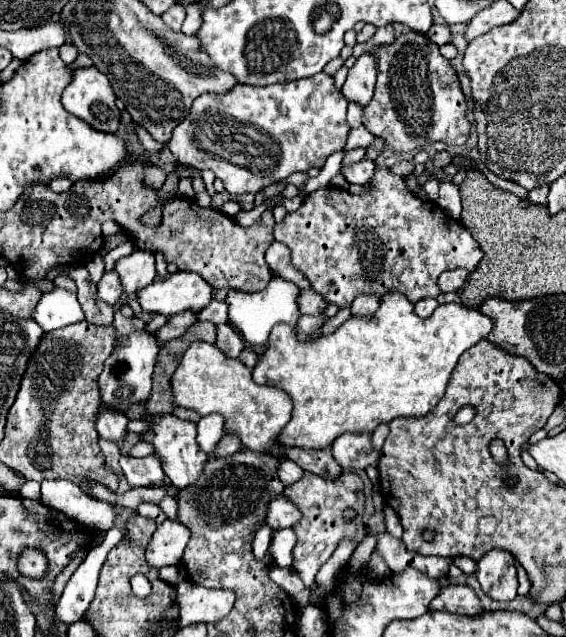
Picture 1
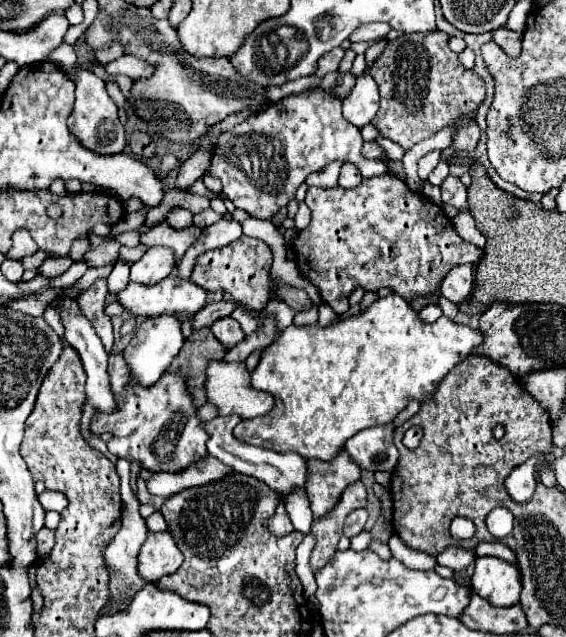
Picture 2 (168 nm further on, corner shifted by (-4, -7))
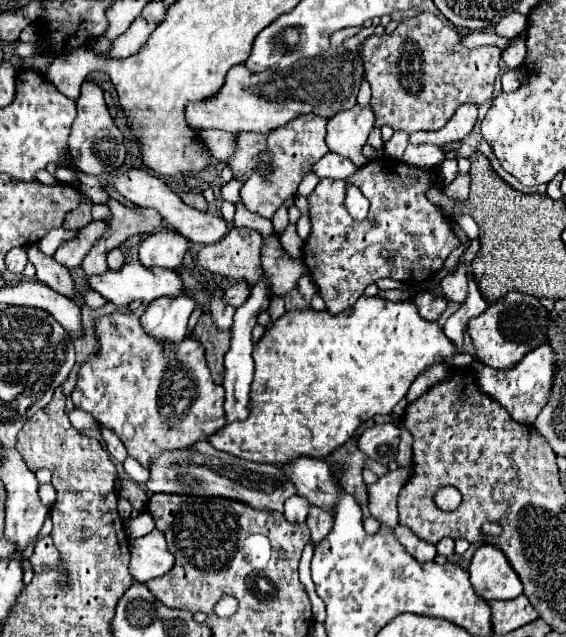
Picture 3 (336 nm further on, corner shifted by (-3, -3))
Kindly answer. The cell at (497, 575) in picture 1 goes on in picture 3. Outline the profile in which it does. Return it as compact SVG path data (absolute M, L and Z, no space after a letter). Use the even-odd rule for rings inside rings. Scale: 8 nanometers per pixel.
M479 545L469 565L471 585L485 601L507 601L523 593L519 575L509 565L507 557L495 545Z

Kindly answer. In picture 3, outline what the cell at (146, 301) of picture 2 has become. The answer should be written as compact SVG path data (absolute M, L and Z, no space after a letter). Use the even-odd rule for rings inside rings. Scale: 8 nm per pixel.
M139 261L123 263L123 267L117 269L117 271L107 269L101 275L91 275L91 277L87 277L87 281L89 281L89 287L93 291L97 291L101 297L105 297L107 301L115 303L117 307L127 307L135 299L139 299L143 303L151 303L157 297L179 295L181 289L183 289L183 281L175 271L163 269L163 267L145 267Z

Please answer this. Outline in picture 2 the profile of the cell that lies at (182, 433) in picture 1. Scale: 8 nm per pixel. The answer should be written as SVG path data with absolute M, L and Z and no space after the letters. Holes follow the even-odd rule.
M110 355L110 383L116 395L116 413L100 415L96 413L92 419L92 431L102 435L104 431L114 433L108 441L110 453L116 457L124 457L128 461L140 461L144 469L154 473L180 473L186 467L206 457L206 441L208 435L204 431L204 423L196 419L196 407L192 407L190 399L186 399L186 391L182 391L182 383L174 379L174 375L162 375L154 387L126 387L128 383L128 367L120 355Z

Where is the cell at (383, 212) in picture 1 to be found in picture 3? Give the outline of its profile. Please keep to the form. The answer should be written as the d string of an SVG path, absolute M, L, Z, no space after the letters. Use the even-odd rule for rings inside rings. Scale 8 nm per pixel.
M375 159L367 165L359 167L357 173L353 173L349 179L321 179L315 191L309 195L309 217L311 217L311 235L305 241L303 249L303 261L307 263L309 275L313 277L321 299L327 305L329 313L341 313L355 305L355 301L363 295L365 287L375 283L377 279L389 277L397 279L407 285L421 285L437 275L437 271L443 267L449 253L461 245L461 241L455 237L451 223L445 219L441 207L433 205L425 193L429 187L437 185L437 171L431 167L417 167L407 165L397 159ZM347 185L357 185L361 193L369 199L371 207L363 221L355 221L343 201Z

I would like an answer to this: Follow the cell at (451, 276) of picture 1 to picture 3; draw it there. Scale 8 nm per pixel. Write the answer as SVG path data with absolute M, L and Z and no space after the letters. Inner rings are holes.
M463 263L457 265L457 273L445 277L441 281L441 291L445 295L447 301L453 301L453 303L465 303L467 299L467 269Z

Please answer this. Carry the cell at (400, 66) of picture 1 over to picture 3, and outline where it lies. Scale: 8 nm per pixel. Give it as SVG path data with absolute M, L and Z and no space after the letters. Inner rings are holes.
M417 13L399 23L399 27L387 35L367 37L361 55L365 63L365 79L371 85L371 109L375 113L375 125L389 125L395 131L437 131L441 129L463 103L485 103L493 95L493 83L499 73L501 51L497 47L477 47L467 49L461 45L463 29L453 29L453 25L443 23L433 13Z

